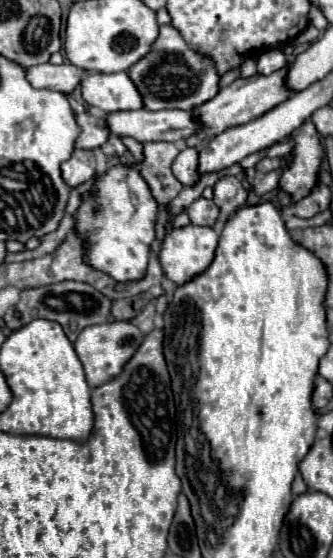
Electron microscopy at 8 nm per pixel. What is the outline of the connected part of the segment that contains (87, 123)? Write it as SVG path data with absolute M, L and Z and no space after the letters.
M88 111L76 115L76 121L82 127L82 133L80 133L78 141L76 141L78 149L98 149L110 137L110 129L106 127L104 119L94 117Z

